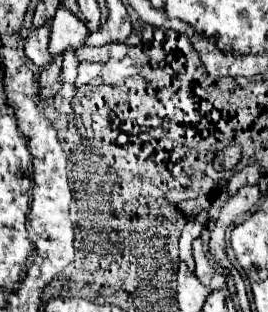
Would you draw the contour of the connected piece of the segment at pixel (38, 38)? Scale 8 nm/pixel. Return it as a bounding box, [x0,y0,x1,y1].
[24,22,52,70]

